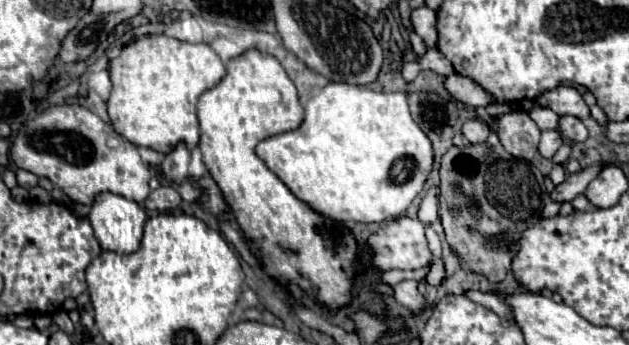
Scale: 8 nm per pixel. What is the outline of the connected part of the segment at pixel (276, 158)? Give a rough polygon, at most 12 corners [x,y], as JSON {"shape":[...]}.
{"shape":[[329,82],[255,152],[341,224],[399,218],[433,166],[405,92]]}

